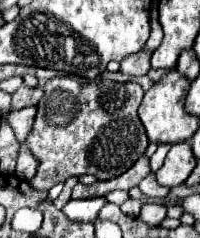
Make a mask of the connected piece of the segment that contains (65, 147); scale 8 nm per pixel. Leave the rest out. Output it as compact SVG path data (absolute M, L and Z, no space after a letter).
M58 76L46 82L44 96L40 100L40 112L34 122L34 130L28 136L28 148L38 158L38 172L30 180L36 190L50 190L58 182L64 182L66 176L80 176L92 174L100 180L114 178L124 174L144 152L148 146L146 130L138 118L138 106L142 102L144 90L134 84L118 84L110 80L92 80L88 84L72 78L72 76Z

